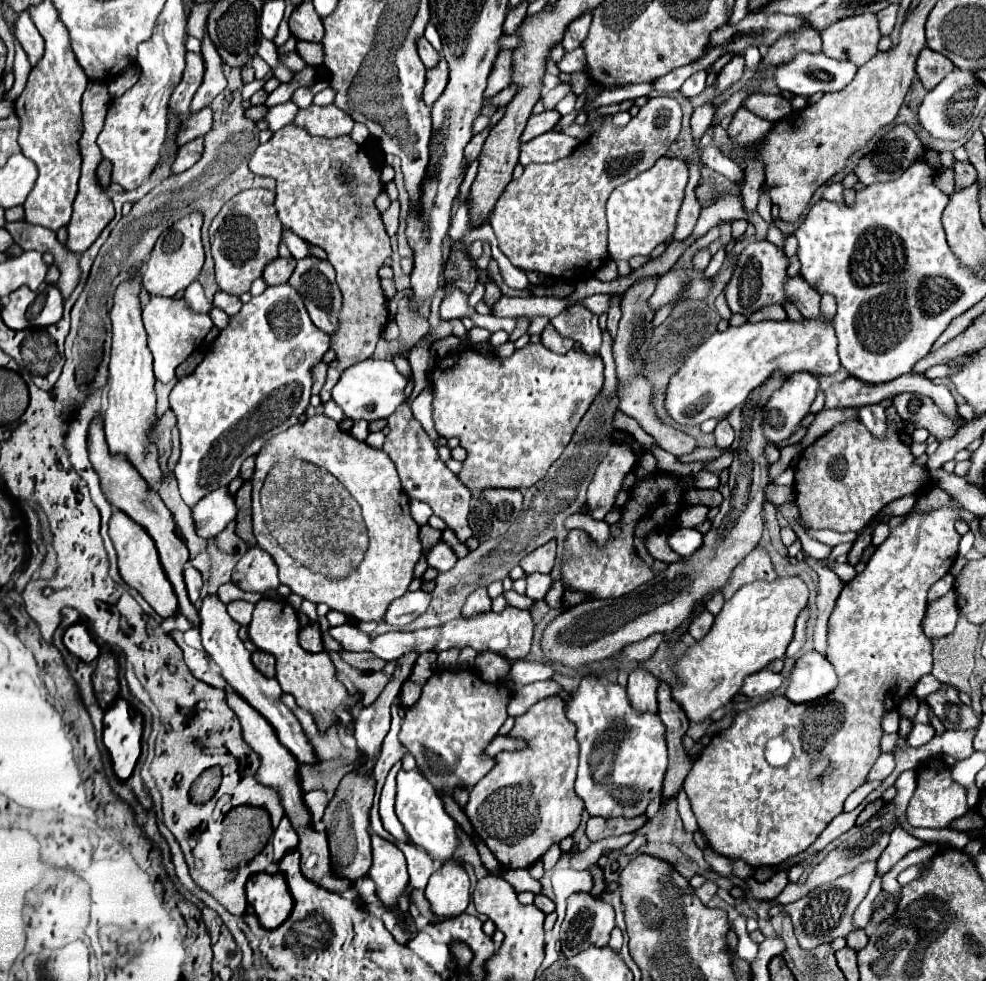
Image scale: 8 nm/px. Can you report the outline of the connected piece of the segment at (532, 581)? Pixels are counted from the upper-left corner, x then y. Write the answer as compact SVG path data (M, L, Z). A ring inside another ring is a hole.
M531 574L527 576L527 596L533 600L543 600L553 584L551 576L545 574Z

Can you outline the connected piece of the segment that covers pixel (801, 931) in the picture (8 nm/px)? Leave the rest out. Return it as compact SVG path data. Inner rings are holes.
M865 862L865 864L857 866L857 870L853 870L845 878L839 878L833 884L817 886L815 890L811 890L801 900L789 904L787 914L791 916L793 932L799 940L799 946L803 950L813 950L821 944L827 944L827 942L835 940L835 938L847 938L847 934L851 930L855 930L853 912L861 904L861 900L865 898L873 878L875 878L875 862ZM831 906L833 906L833 910L831 910Z

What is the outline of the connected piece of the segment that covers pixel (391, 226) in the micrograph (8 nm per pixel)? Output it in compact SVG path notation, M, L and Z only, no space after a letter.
M395 200L395 206L389 206L389 210L385 210L381 214L383 218L383 224L385 224L385 230L389 236L395 236L397 232L397 226L399 226L399 202Z

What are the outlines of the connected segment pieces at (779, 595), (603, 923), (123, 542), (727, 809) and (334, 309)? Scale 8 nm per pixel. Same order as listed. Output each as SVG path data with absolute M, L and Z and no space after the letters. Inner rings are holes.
M799 576L793 578L777 578L773 582L765 582L765 580L757 580L753 584L741 586L731 600L727 600L721 608L721 612L715 616L715 622L711 626L711 630L707 632L705 638L701 638L695 646L687 648L687 652L683 656L677 658L673 672L677 678L677 686L671 688L673 700L683 708L685 716L691 722L705 722L707 718L711 718L711 714L729 704L733 700L735 694L739 694L743 680L749 674L755 674L759 670L763 670L769 662L783 658L787 644L793 638L795 632L795 620L799 616L799 612L803 610L803 606L807 604L809 592L805 582Z
M575 894L569 898L567 916L561 924L561 952L573 958L589 946L607 946L613 928L615 912L609 904L591 894Z
M115 510L113 518L109 522L109 536L111 536L113 546L117 550L117 556L119 556L119 574L121 574L121 578L131 588L135 588L161 618L177 616L179 614L177 596L173 592L173 586L171 586L169 578L163 572L157 548L153 546L153 540L149 538L149 534L145 534L129 516L121 514L121 510Z
M953 502L951 506L937 508L937 510L931 510L931 512L913 512L913 514L909 514L909 516L905 518L905 522L899 524L897 528L893 528L891 534L889 534L889 538L887 538L881 546L877 546L877 550L873 552L873 556L871 556L871 560L867 562L865 570L863 570L861 574L857 574L851 582L847 582L847 584L843 586L843 590L841 590L841 594L839 594L839 598L837 598L837 602L835 602L835 608L833 608L833 612L831 612L831 616L829 616L829 644L827 644L827 660L829 660L829 662L833 664L833 668L837 670L837 676L841 678L841 686L837 686L837 690L835 690L833 694L829 694L829 698L821 698L821 702L811 702L811 704L805 704L805 706L797 706L797 704L789 702L787 698L781 698L781 696L779 696L779 698L769 698L769 700L761 702L759 706L755 706L755 708L751 708L751 710L739 712L739 714L735 716L733 724L731 724L727 730L721 730L717 736L713 736L711 744L709 744L709 746L701 752L701 756L693 762L693 768L691 768L689 776L685 778L683 790L685 790L685 794L687 794L689 802L691 802L691 810L693 810L695 818L697 818L697 822L699 822L699 830L703 832L703 836L705 836L707 842L709 842L709 846L711 846L717 854L727 856L727 858L731 858L731 860L743 860L743 862L751 864L753 868L759 868L759 866L779 866L779 864L783 864L785 860L789 860L791 856L797 856L797 854L805 852L805 850L817 840L817 836L825 830L825 826L827 826L837 814L843 812L843 802L847 800L847 796L849 796L855 788L859 788L859 786L865 782L865 776L869 774L871 766L875 764L875 760L877 760L879 754L881 754L881 752L879 752L879 740L881 740L881 736L883 736L883 730L881 730L881 718L883 718L883 714L889 712L889 710L893 710L893 708L897 706L897 702L899 702L903 696L911 694L911 690L913 690L913 686L917 684L917 680L919 680L921 676L925 676L925 674L931 672L931 666L933 666L933 658L931 658L931 640L923 634L921 620L923 620L925 610L927 610L927 590L929 590L929 586L935 584L939 578L943 578L943 576L951 570L951 566L953 566L955 558L957 558L957 546L959 546L959 540L961 540L961 536L959 536L957 530L955 530L955 522L957 522L957 520L959 520L959 514L957 514L957 504L955 504L955 502ZM785 714L829 714L829 716L811 716L811 718L797 718L797 720L791 718L791 720L785 720ZM815 726L817 726L817 732L819 732L819 734L817 734L817 736L819 736L819 740L817 740L819 744L815 746L813 752L805 752L805 746L803 746L803 740L801 740L801 736L799 736L799 730L803 732L803 728L815 728ZM773 736L783 736L783 738L791 740L793 746L795 746L795 756L793 756L793 760L791 760L785 768L771 768L771 766L767 764L765 756L763 756L765 744L767 744L767 740L773 738Z
M299 260L289 284L305 298L305 306L315 326L333 336L339 326L341 292L335 282L335 270L327 260Z

